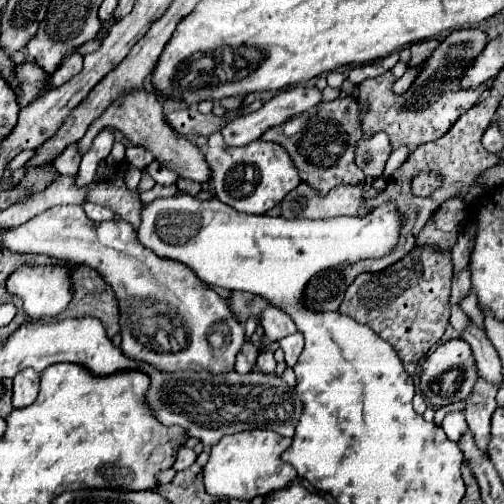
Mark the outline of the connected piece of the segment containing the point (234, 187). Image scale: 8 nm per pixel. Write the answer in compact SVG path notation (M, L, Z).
M215 132L209 138L209 150L205 160L211 168L211 182L217 198L231 208L247 214L267 212L301 182L299 172L295 172L295 164L291 164L291 158L287 156L287 150L279 148L279 144L275 142L253 140L241 148L229 148L221 140L221 134Z

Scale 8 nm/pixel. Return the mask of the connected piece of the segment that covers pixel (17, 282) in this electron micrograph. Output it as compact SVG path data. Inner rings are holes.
M51 264L51 266L19 266L5 282L5 288L9 294L19 296L23 300L23 310L33 318L33 320L43 320L61 314L71 298L73 298L73 282L71 282L71 268ZM31 288L31 290L25 290Z

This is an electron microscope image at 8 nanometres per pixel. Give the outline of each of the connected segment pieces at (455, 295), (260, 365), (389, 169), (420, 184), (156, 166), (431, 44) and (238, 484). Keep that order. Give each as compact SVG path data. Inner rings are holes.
M469 270L459 272L459 276L453 276L453 288L451 288L451 296L449 296L449 304L461 304L461 300L469 294Z
M263 352L259 354L257 358L257 370L261 370L263 374L273 374L275 372L275 358L273 358L273 352Z
M399 148L399 150L391 152L391 156L389 156L387 164L385 164L385 170L383 170L383 178L389 178L389 176L403 164L405 156L407 156L407 150L405 150L405 148Z
M417 172L411 180L411 188L415 196L431 196L435 188L439 188L443 180L437 176L437 172Z
M151 162L151 164L147 166L147 172L149 172L151 178L153 178L155 182L159 182L159 184L175 184L175 178L179 178L177 172L163 168L159 162Z
M436 39L422 40L411 45L411 64L417 66L426 60L437 46Z
M263 428L237 432L233 436L223 436L223 440L217 446L213 446L209 462L203 468L207 492L213 496L251 500L255 496L267 496L269 492L285 488L297 476L295 468L279 458L289 444L291 438L283 438L277 432Z

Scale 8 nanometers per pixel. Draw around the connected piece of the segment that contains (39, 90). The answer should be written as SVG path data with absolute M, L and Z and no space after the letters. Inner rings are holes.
M31 62L17 64L13 70L13 76L17 80L17 86L13 88L13 92L21 108L31 104L35 98L39 98L43 94L43 88L51 88L51 80L47 80L43 70Z

